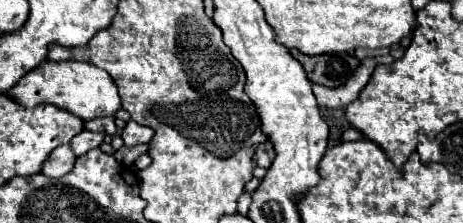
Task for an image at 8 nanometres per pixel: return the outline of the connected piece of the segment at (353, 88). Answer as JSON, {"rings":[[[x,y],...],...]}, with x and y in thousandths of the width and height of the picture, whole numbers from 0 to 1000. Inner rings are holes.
{"rings":[[[784,260],[775,287],[775,314],[767,314],[767,332],[758,332],[758,350],[741,386],[706,395],[706,386],[680,377],[676,422],[680,422],[685,457],[706,484],[741,484],[741,475],[758,466],[775,430],[784,386],[797,368],[810,296],[814,296],[814,278],[806,260]]]}

